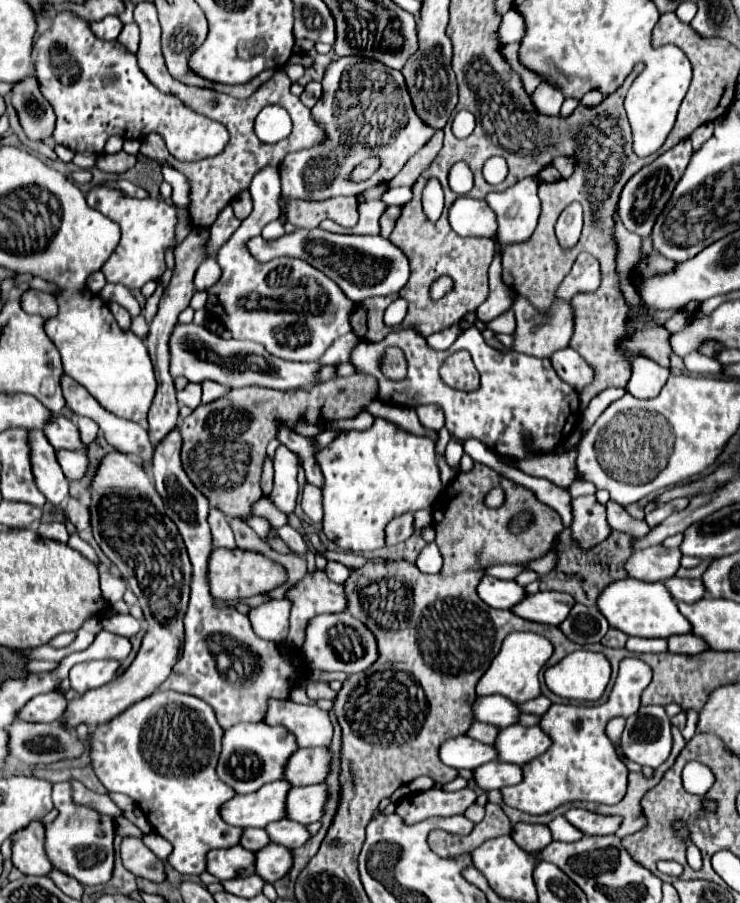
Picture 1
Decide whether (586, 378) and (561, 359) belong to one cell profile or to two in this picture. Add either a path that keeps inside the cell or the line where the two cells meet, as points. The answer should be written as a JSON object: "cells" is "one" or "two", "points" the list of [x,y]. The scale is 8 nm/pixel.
{"cells":"one","points":[[583,380]]}

